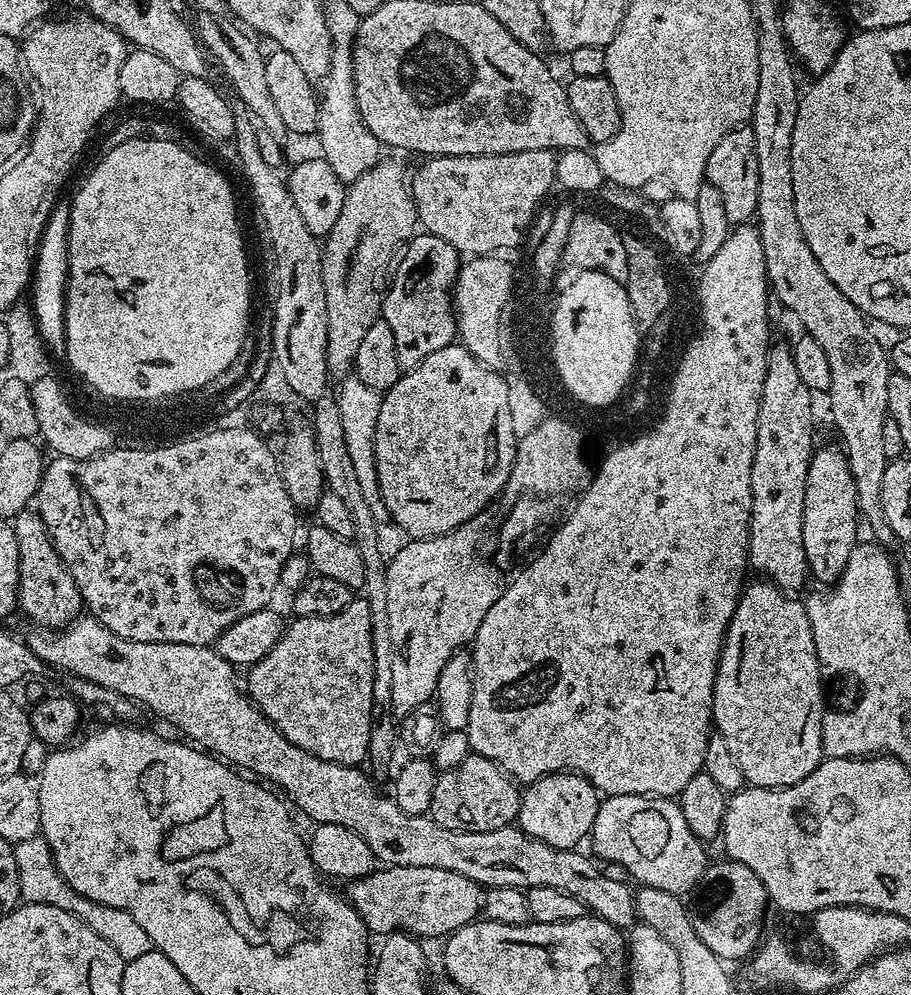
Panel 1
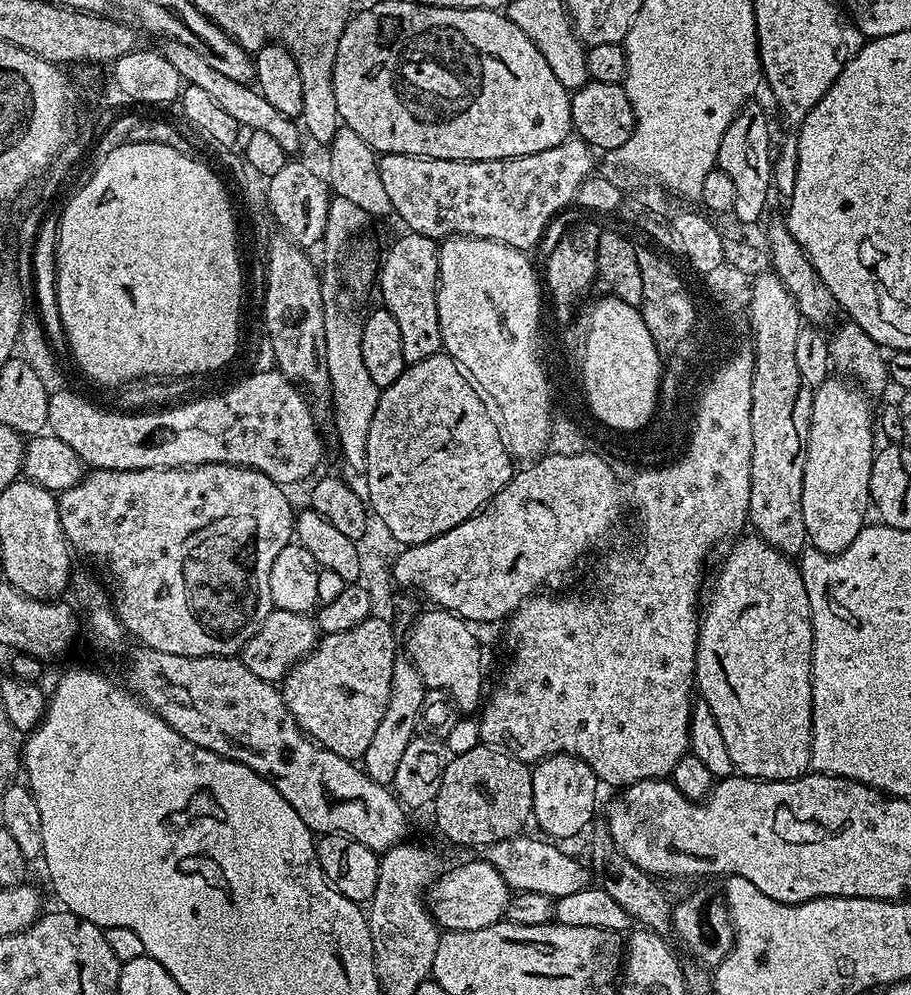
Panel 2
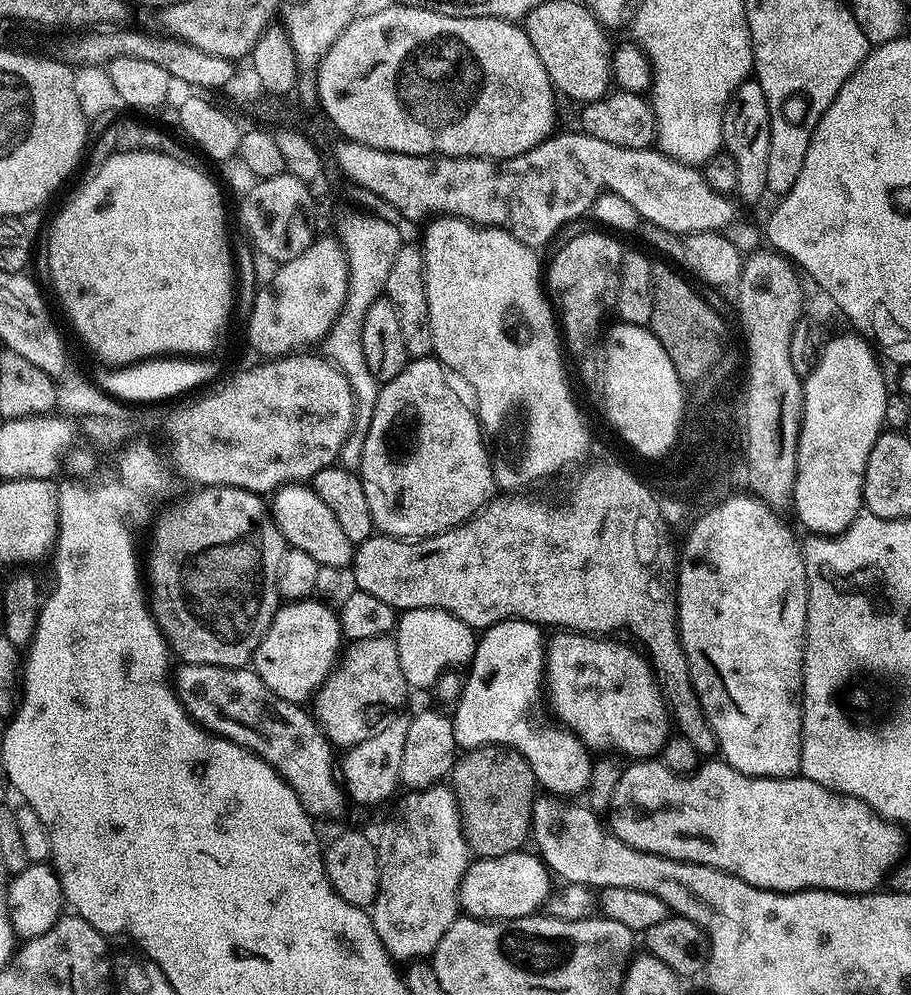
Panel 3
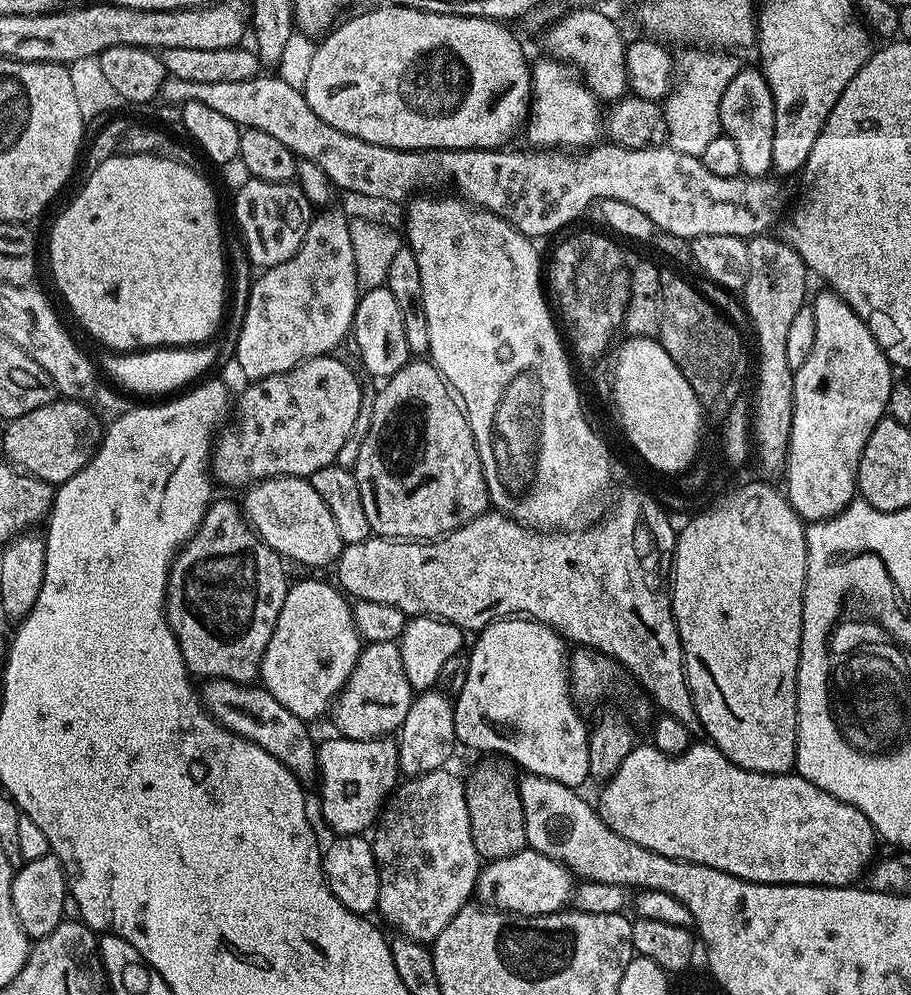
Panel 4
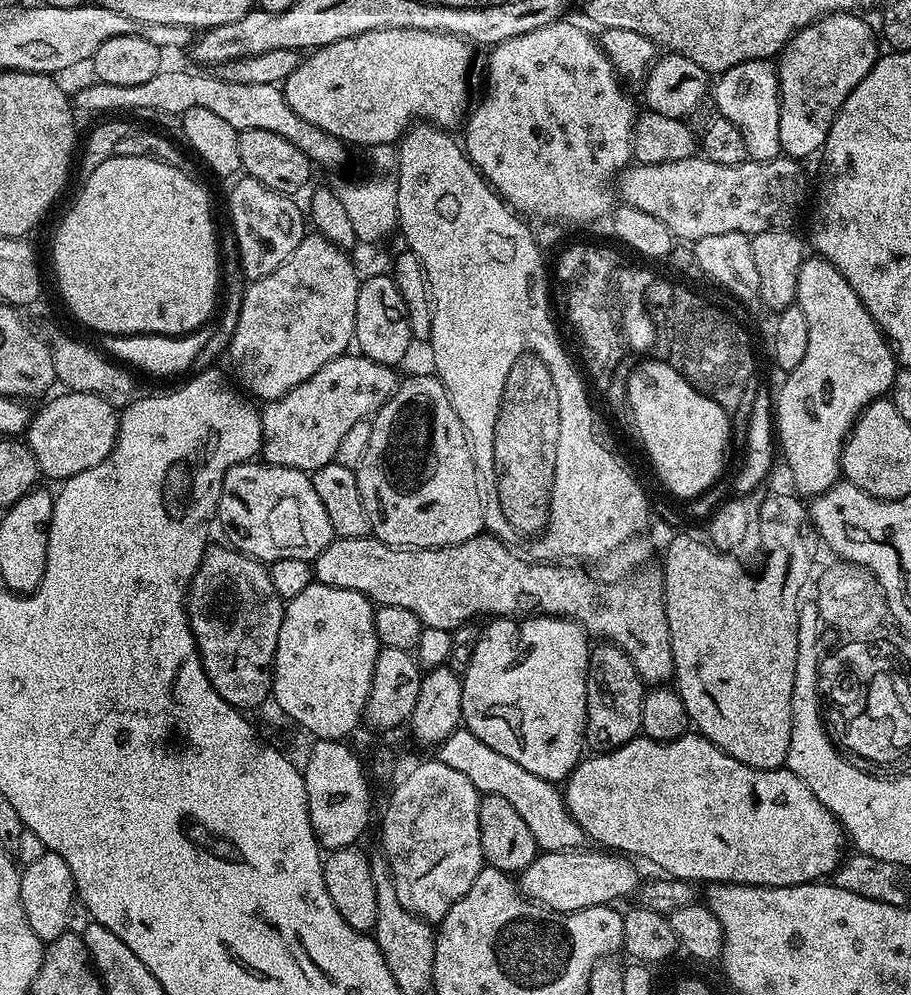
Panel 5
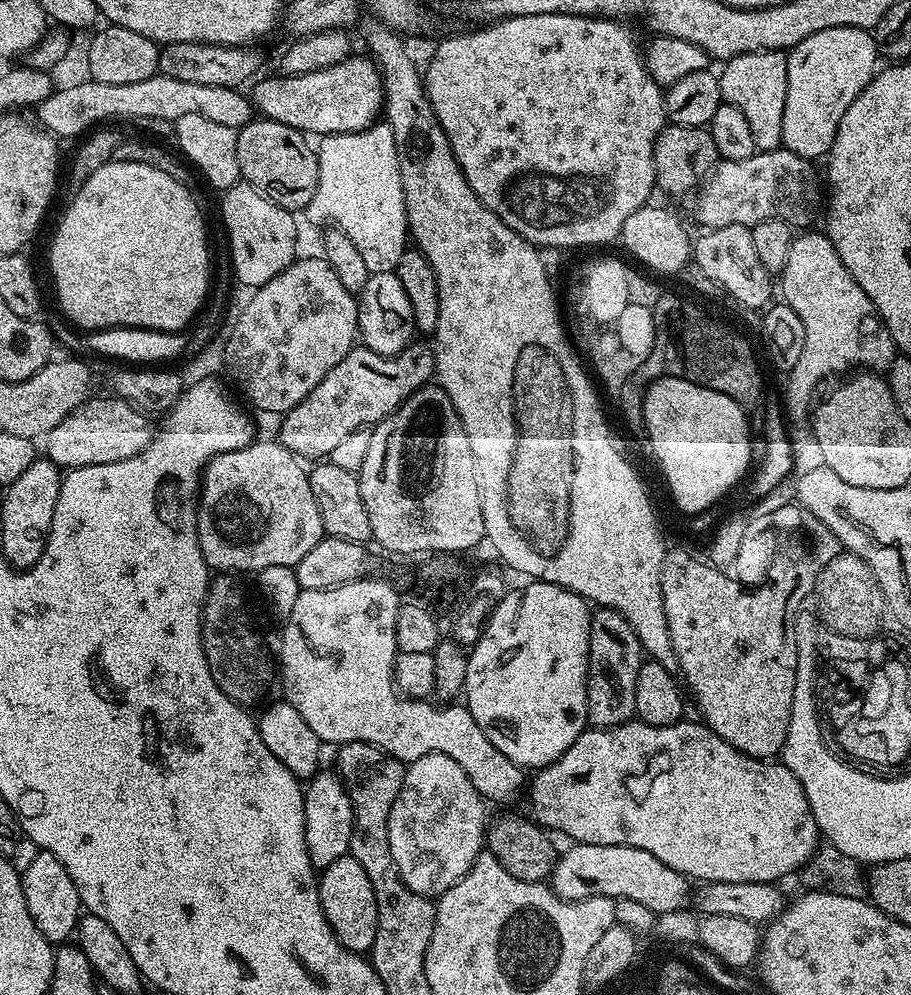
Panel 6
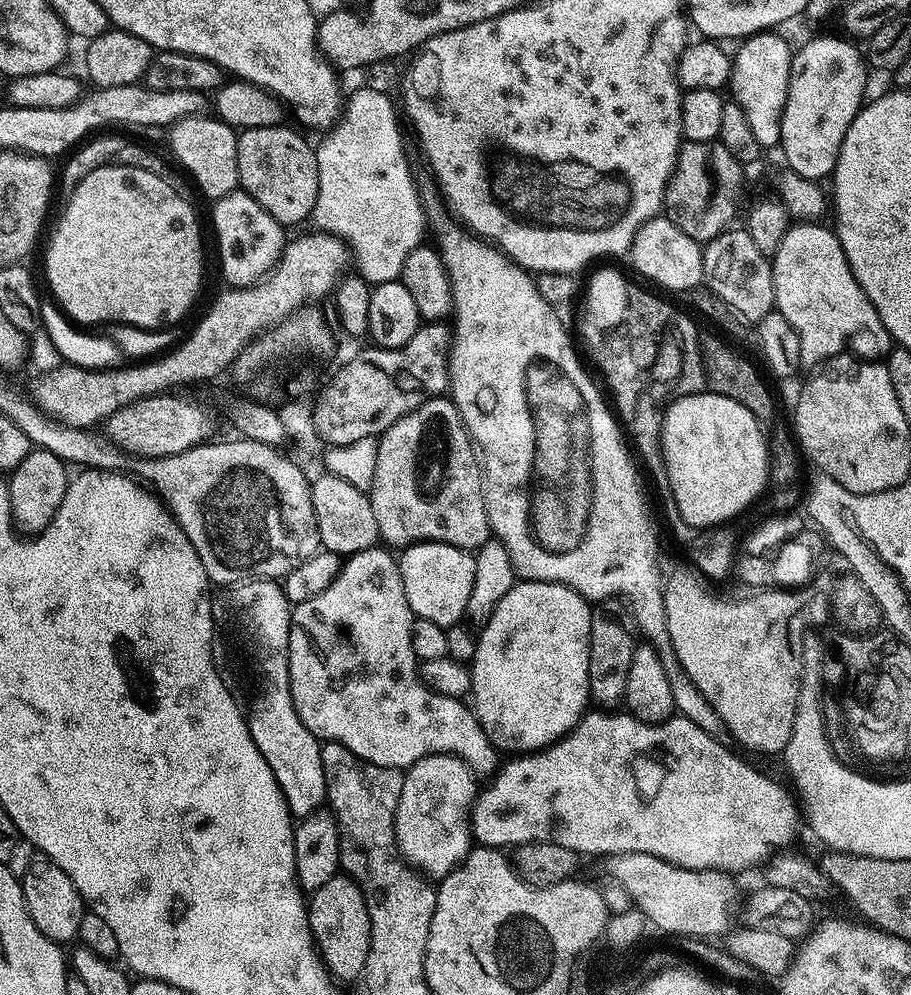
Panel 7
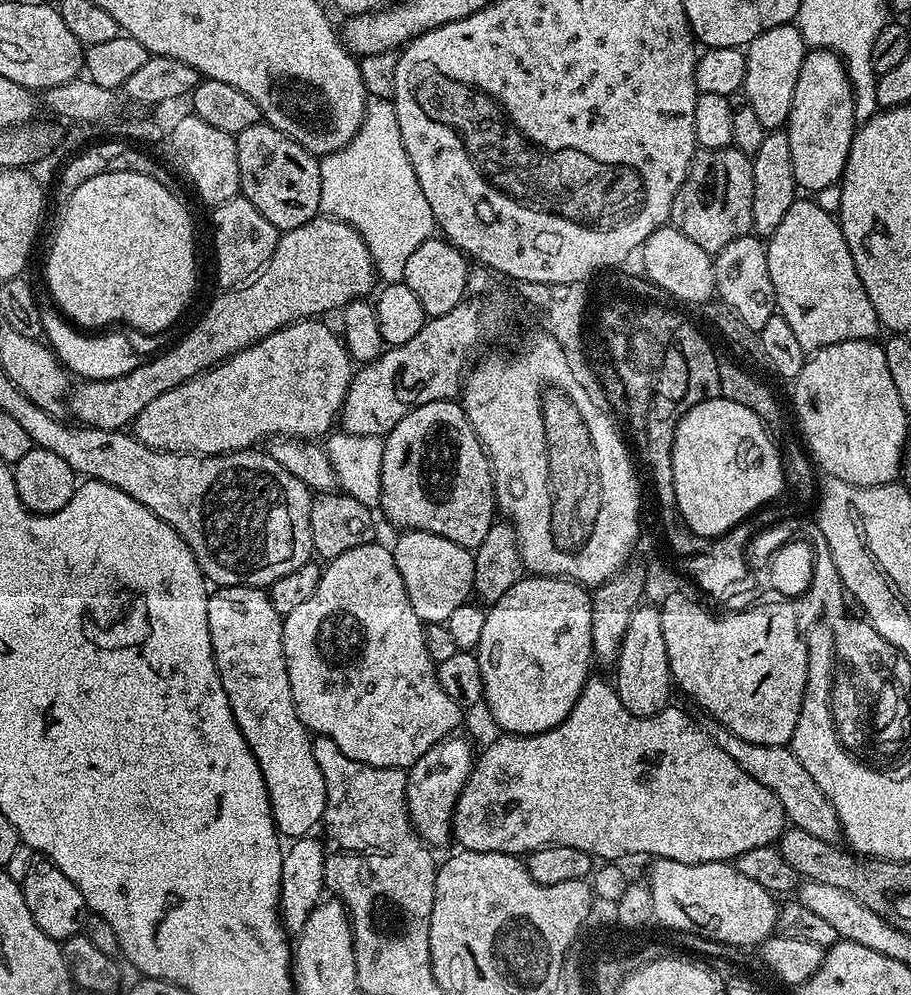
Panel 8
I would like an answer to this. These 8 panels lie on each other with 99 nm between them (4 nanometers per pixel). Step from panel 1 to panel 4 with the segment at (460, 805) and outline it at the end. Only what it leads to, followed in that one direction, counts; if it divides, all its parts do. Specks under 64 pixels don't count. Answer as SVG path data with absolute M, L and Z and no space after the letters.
M480 764L464 780L466 810L470 810L470 830L474 846L484 862L510 858L510 854L518 854L528 842L520 786L517 777L512 777L513 769L504 764Z

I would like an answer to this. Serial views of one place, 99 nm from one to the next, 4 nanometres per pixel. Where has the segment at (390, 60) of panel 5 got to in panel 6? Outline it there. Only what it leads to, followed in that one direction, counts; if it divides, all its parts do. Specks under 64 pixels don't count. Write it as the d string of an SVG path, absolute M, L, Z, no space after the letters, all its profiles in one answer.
M353 54L334 66L326 66L326 70L314 70L310 74L275 75L265 80L257 79L251 85L253 109L261 117L282 122L305 134L321 138L364 131L377 123L381 115L384 86L380 69L371 59L363 60L359 54Z

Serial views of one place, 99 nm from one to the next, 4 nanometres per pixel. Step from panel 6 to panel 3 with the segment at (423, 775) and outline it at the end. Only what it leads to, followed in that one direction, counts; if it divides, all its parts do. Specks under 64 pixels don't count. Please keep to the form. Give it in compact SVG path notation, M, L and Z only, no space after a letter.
M438 783L431 788L417 788L403 794L405 796L397 802L396 809L389 814L380 833L374 836L380 873L378 894L370 915L374 930L378 930L378 938L382 938L382 946L386 946L393 961L420 962L431 957L438 942L442 942L442 934L446 934L458 918L460 882L470 863L470 849L464 841L460 812L451 787Z

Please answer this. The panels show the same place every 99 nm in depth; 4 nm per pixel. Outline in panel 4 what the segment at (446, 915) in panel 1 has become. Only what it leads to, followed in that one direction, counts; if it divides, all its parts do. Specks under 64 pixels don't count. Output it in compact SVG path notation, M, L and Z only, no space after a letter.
M525 846L510 858L485 863L476 880L475 895L481 905L518 916L545 916L569 907L574 895L573 873L564 864Z

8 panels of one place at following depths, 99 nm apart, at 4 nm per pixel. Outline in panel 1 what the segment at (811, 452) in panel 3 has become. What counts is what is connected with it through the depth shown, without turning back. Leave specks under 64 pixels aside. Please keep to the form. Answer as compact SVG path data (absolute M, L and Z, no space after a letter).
M817 447L812 454L812 460L808 463L808 479L804 482L804 509L802 510L802 546L806 546L806 558L808 559L808 571L813 581L817 580L820 584L835 585L840 576L846 570L847 563L850 562L850 554L856 549L858 537L856 537L856 516L858 520L858 509L856 507L856 487L854 478L848 469L847 455L839 447L820 448Z

